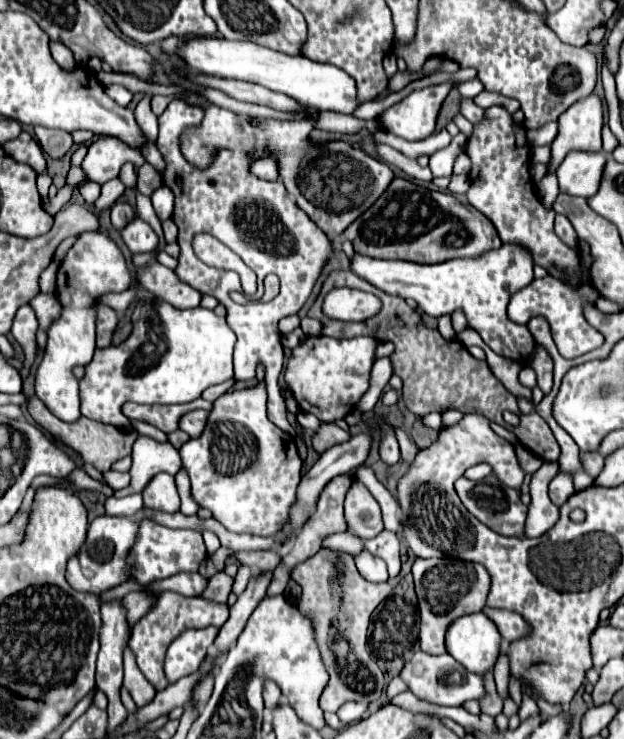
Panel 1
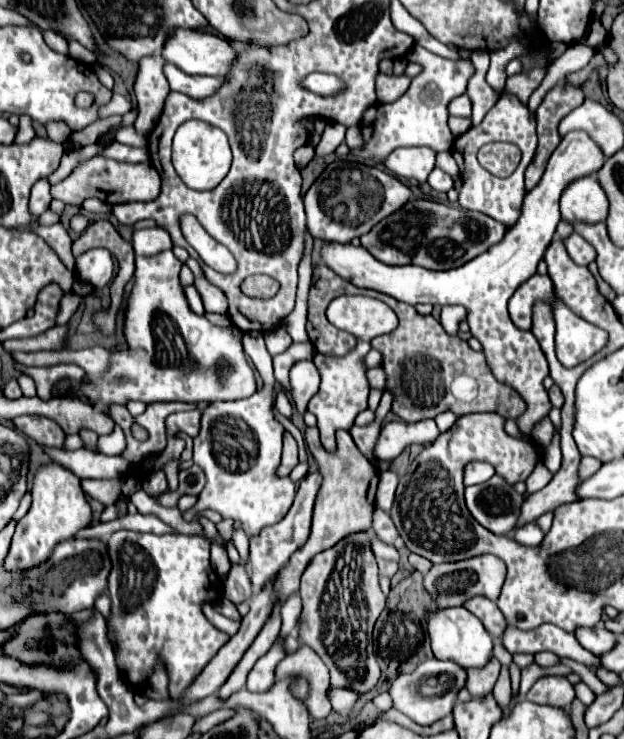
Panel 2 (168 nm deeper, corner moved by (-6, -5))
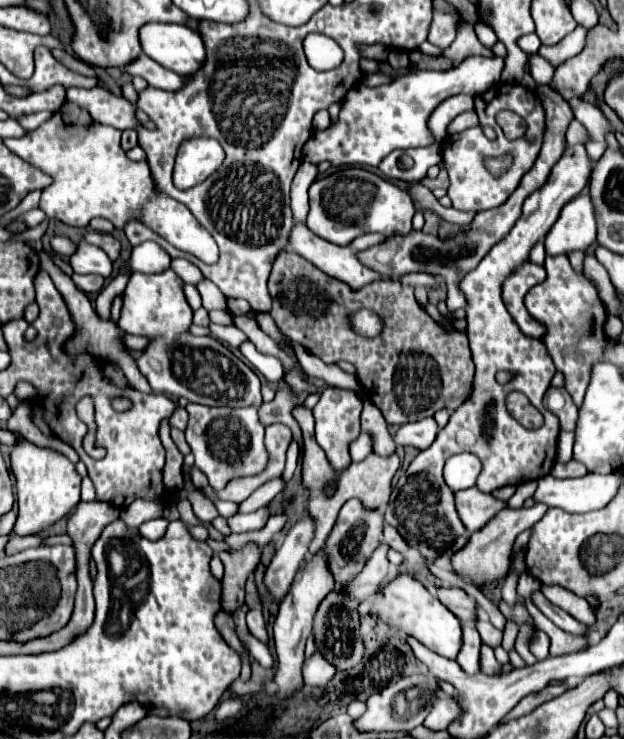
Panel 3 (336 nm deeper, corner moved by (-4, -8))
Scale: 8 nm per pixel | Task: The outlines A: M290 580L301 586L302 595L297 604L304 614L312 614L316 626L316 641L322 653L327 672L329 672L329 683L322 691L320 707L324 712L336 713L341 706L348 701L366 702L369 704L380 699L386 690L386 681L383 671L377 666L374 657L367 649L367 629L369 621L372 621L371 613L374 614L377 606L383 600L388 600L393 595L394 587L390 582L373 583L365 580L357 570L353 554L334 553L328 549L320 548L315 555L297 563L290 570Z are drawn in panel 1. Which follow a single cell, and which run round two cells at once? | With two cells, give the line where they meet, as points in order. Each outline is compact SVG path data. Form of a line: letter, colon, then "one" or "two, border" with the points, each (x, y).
A: one

